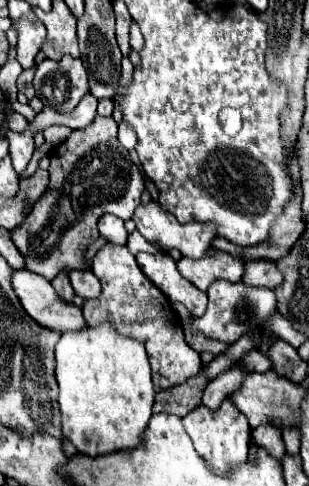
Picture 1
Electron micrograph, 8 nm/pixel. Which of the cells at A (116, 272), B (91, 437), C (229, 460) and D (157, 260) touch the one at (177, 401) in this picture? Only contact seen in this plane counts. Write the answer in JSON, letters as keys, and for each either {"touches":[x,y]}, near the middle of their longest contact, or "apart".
{"A":{"touches":[179,383]},"B":{"touches":[153,403]},"C":{"touches":[191,410]},"D":"apart"}

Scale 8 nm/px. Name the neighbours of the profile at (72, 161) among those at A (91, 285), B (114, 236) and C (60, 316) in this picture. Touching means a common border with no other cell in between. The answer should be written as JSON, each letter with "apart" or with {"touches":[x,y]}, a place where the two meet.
{"A":{"touches":[79,269]},"B":{"touches":[106,213]},"C":{"touches":[37,274]}}

